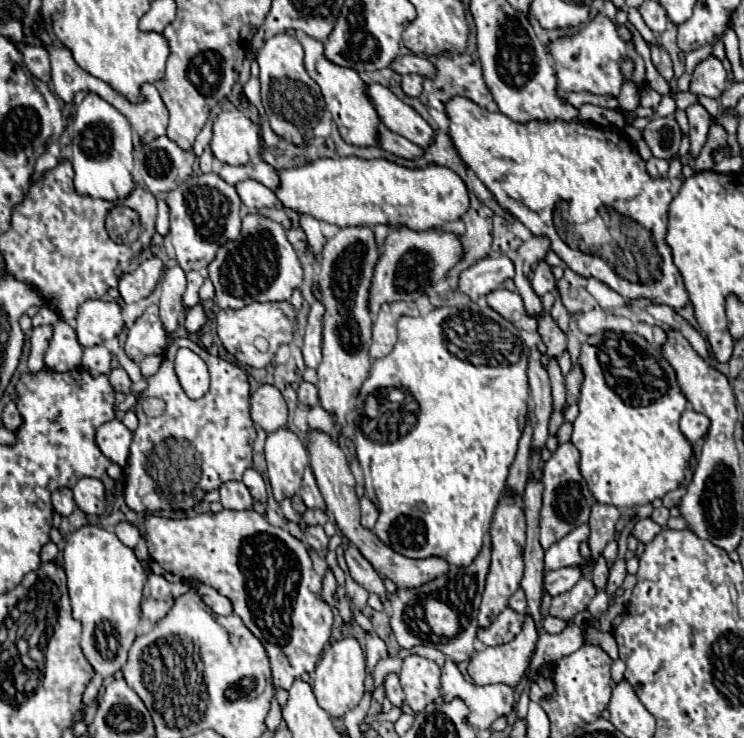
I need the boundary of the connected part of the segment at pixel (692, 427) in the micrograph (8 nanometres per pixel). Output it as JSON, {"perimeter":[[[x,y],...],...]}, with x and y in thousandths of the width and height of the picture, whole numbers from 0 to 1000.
{"perimeter":[[[929,551],[915,565],[915,587],[929,600],[934,600],[937,595],[942,595],[950,587],[950,579],[953,579],[953,568],[948,562],[931,557]]]}

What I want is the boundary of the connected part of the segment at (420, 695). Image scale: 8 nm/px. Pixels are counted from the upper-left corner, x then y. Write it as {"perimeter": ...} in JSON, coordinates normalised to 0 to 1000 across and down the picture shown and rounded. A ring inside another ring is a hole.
{"perimeter":[[[550,888],[542,893],[536,920],[544,936],[544,953],[558,963],[569,963],[577,953],[590,944],[590,917],[593,904],[563,888]]]}

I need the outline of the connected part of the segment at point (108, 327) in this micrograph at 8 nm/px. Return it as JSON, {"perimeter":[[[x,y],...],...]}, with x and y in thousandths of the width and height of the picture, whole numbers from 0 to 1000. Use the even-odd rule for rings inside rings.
{"perimeter":[[[114,408],[103,427],[103,459],[112,470],[136,467],[165,446],[163,416],[155,408]]]}

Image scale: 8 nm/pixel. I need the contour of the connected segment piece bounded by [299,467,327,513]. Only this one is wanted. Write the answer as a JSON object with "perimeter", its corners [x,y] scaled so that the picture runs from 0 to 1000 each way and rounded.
{"perimeter":[[[415,633],[410,636],[402,673],[407,676],[407,682],[410,682],[415,690],[426,690],[426,692],[434,692],[434,695],[440,692],[440,684],[434,684],[434,673],[431,673],[431,668],[429,668],[426,654],[423,654],[423,644],[418,641]]]}

